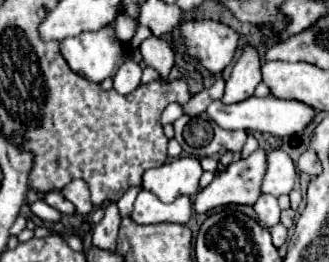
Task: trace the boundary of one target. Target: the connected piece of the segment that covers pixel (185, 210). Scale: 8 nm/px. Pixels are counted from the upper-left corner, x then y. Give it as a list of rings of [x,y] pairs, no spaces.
[[[140,191],[130,217],[138,225],[152,225],[152,223],[186,223],[190,215],[192,215],[190,197],[178,197],[174,203],[162,203],[154,193]]]

